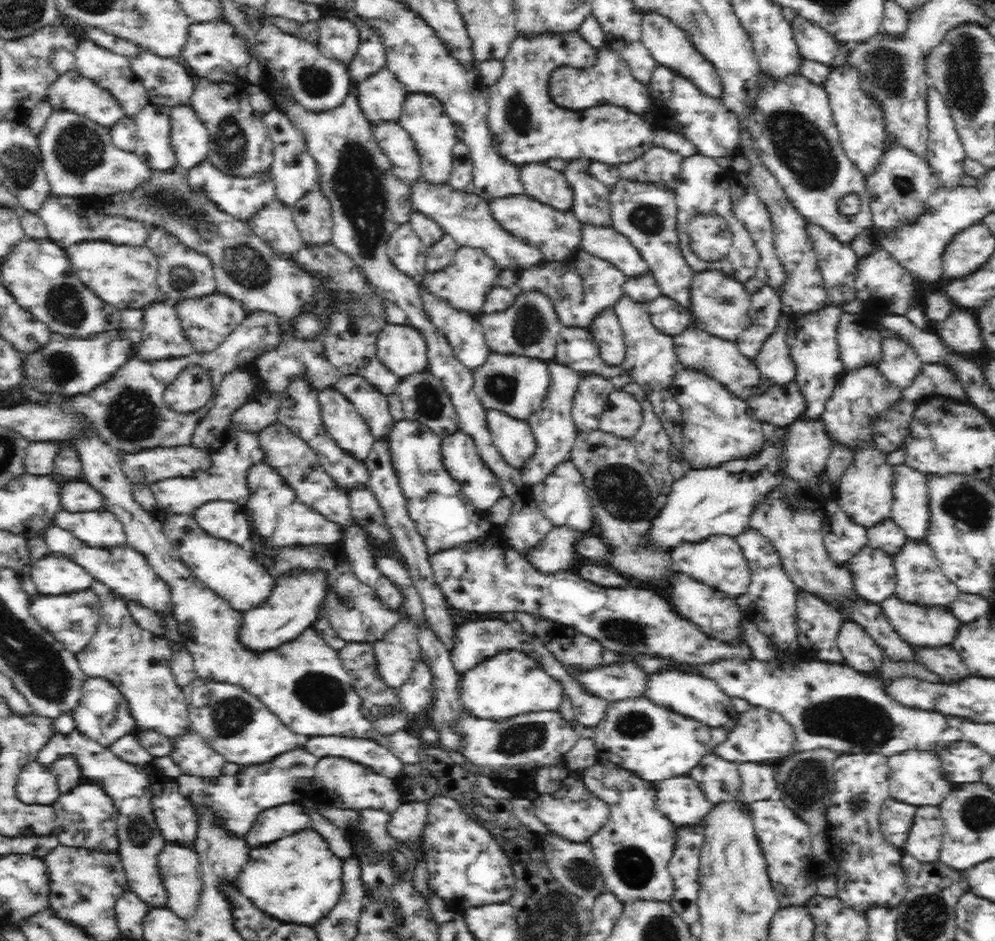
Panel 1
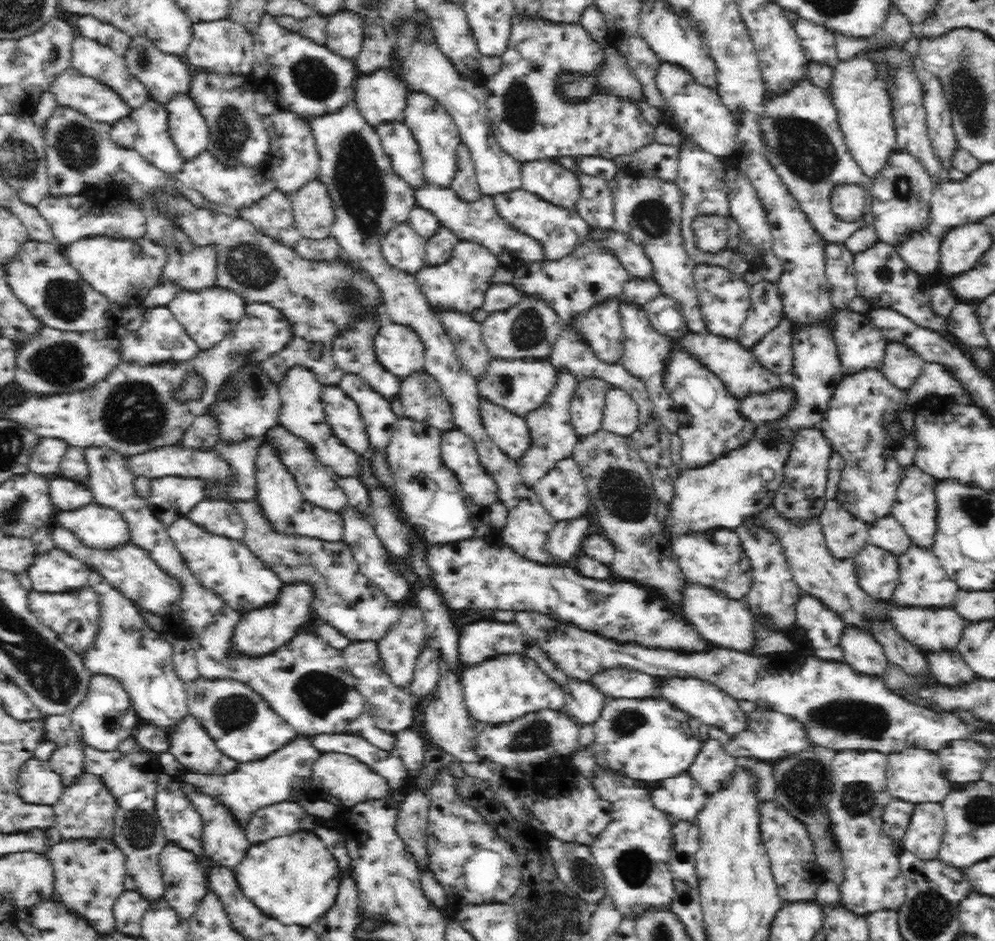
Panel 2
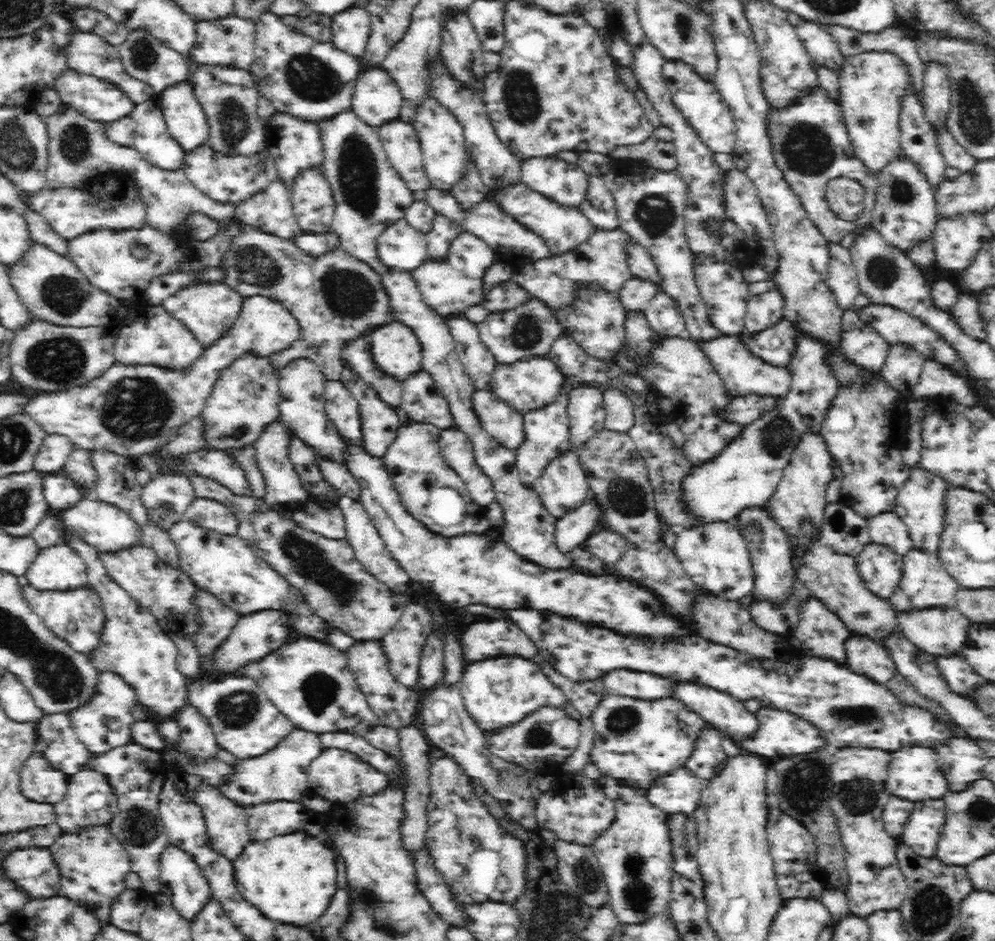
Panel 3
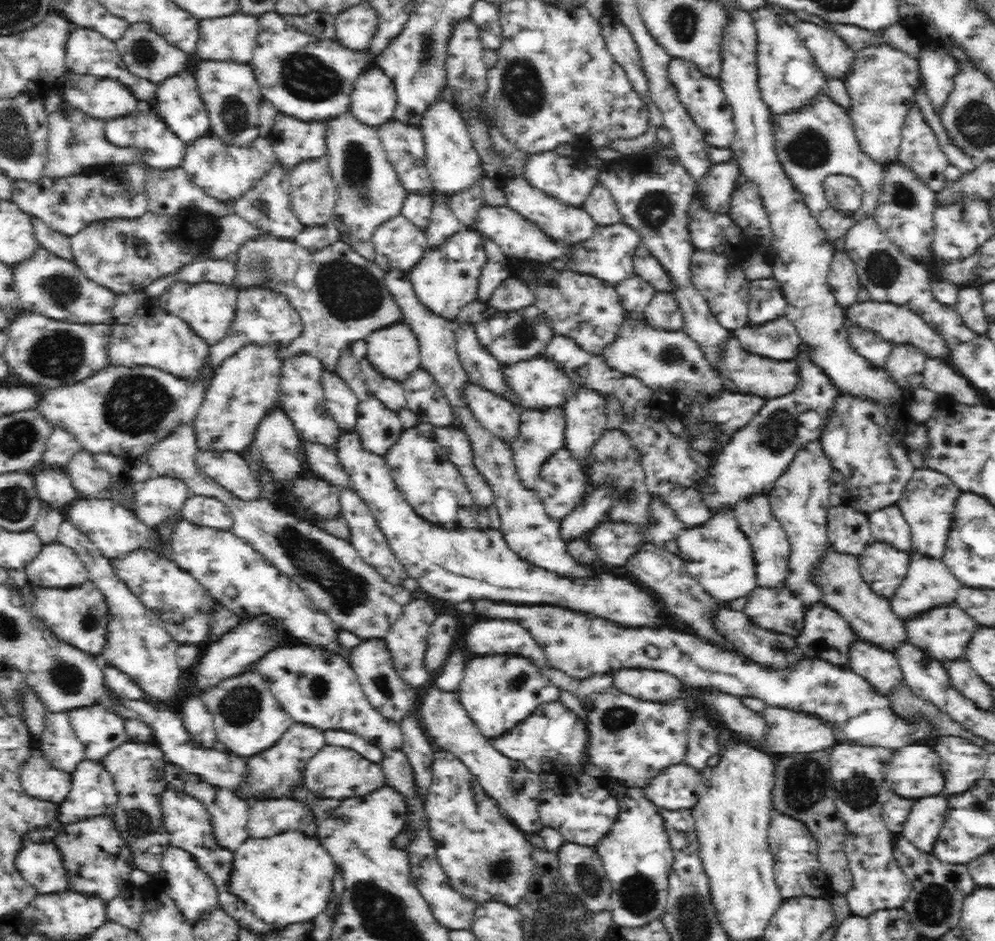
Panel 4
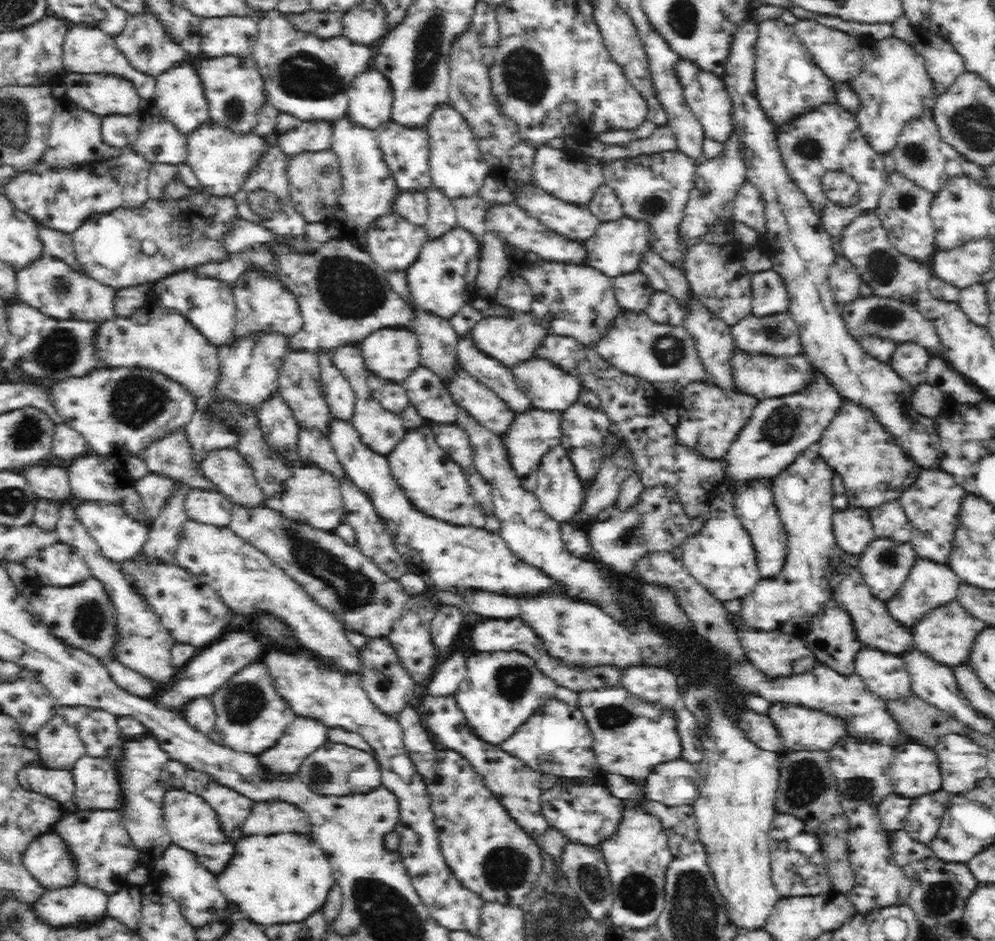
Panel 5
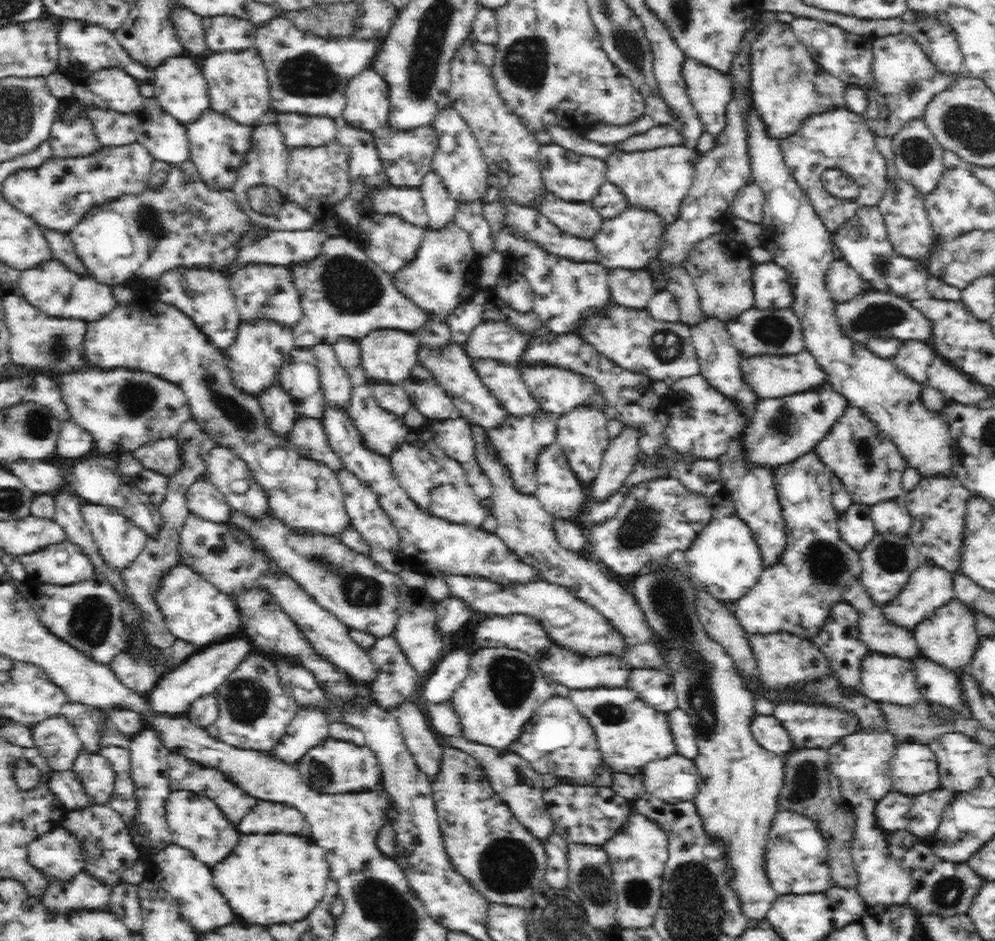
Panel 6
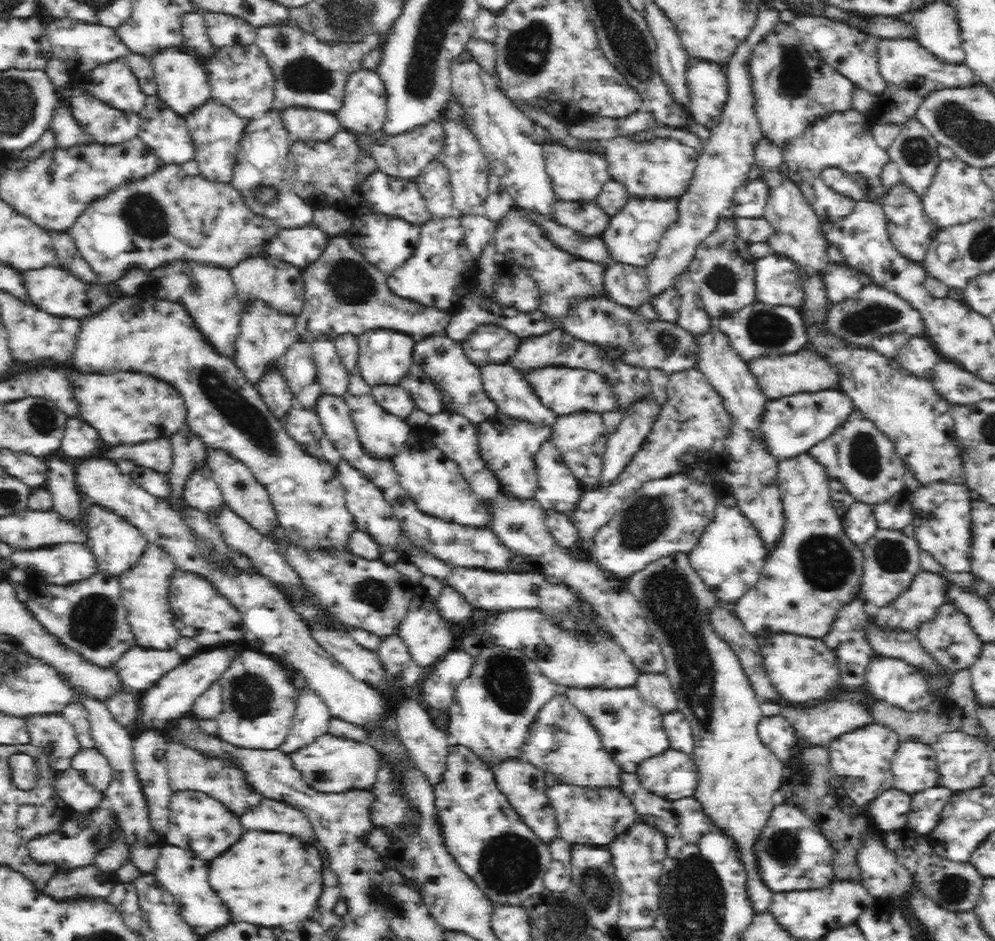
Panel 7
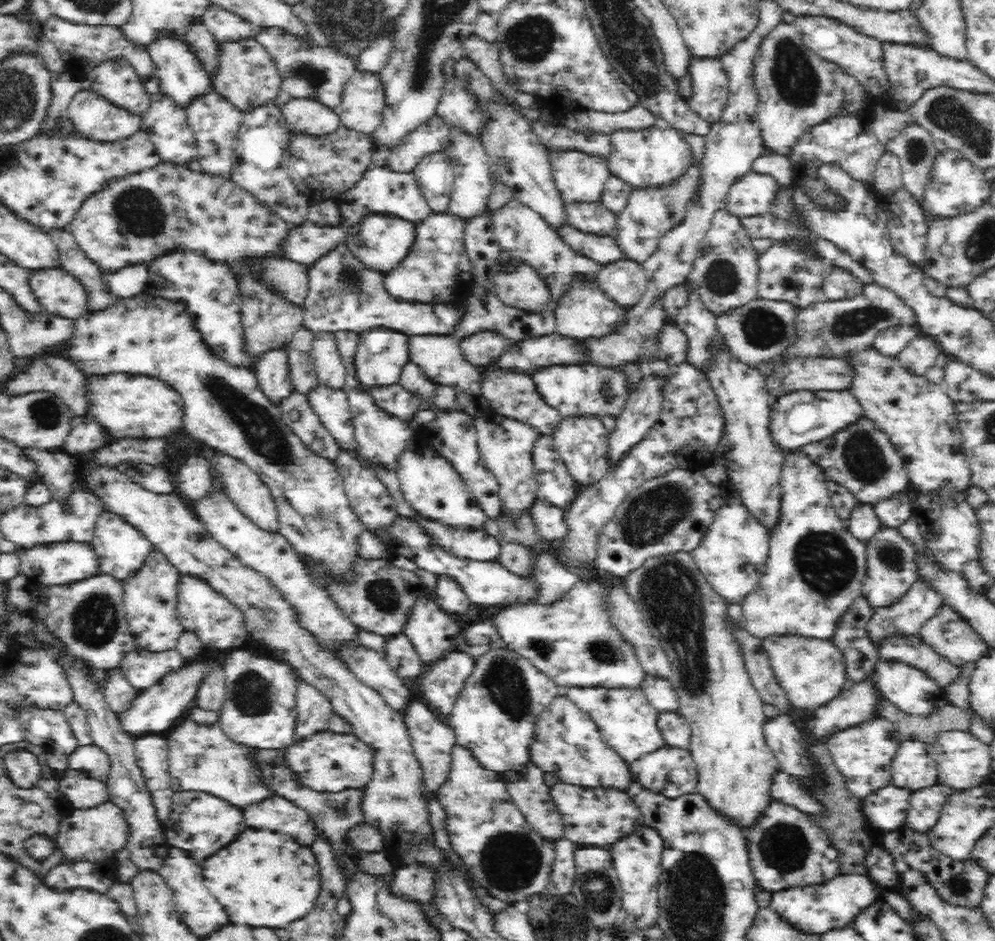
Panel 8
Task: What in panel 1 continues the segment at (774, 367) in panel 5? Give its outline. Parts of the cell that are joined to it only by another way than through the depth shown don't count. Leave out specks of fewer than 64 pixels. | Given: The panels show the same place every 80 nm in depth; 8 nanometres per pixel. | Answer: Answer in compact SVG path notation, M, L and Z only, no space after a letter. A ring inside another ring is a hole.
M692 325L682 334L672 337L672 340L679 362L688 365L688 367L696 367L696 369L706 371L708 375L712 375L714 379L722 383L728 392L744 401L749 396L756 395L774 385L772 379L762 375L752 358L740 353L735 341L712 336L710 333Z

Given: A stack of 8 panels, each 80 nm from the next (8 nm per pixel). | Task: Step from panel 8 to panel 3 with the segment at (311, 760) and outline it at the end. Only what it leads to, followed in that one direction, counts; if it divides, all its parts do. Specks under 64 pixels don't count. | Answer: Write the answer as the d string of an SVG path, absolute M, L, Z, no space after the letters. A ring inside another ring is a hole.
M334 747L325 748L307 766L307 786L332 802L350 802L365 795L380 794L389 785L386 773L364 762L357 754Z

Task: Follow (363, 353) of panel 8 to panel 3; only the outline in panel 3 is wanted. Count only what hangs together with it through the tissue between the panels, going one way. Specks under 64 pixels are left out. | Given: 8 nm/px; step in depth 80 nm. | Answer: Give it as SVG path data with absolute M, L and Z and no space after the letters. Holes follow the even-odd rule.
M400 321L388 323L369 332L369 353L377 368L384 374L403 381L413 372L422 370L420 343L413 330Z

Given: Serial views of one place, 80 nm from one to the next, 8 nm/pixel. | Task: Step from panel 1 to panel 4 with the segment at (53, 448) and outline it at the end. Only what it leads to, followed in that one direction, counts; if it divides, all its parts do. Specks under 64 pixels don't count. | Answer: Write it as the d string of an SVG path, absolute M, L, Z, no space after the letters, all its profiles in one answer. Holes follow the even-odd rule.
M56 427L48 438L46 452L42 463L48 467L63 468L78 452L82 452L82 443L72 432L62 427Z

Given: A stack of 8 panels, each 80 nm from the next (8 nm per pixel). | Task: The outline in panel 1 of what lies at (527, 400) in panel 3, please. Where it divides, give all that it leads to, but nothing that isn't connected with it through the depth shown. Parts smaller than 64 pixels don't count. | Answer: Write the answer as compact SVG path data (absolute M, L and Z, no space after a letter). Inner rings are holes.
M491 353L483 366L473 371L473 375L474 390L485 409L504 411L514 418L525 421L534 411L542 408L548 388L552 384L548 364L534 360L534 358L508 354Z

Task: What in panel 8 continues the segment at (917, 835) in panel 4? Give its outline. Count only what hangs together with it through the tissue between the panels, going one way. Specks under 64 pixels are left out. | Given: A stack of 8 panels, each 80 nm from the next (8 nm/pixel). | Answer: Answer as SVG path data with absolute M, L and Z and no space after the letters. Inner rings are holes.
M936 784L936 786L914 792L910 798L908 816L906 816L904 824L908 824L910 828L918 832L926 833L938 822L942 804L946 802L946 798L952 792L954 790L950 786L944 786L944 784L942 786Z

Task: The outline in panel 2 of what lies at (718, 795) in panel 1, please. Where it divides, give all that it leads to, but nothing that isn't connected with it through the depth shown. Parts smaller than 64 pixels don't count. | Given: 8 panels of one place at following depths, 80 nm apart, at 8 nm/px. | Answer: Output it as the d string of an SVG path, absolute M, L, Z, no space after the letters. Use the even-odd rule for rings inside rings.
M708 737L702 741L687 771L702 785L706 794L712 794L729 778L735 766L736 758L726 753L724 745Z

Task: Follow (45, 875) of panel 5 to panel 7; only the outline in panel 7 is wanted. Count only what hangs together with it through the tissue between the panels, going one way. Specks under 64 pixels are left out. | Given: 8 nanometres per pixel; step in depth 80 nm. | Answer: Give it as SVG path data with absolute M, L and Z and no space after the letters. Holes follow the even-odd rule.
M96 807L95 809L80 812L73 811L69 818L66 818L56 832L40 837L34 837L27 842L29 856L39 863L56 863L58 870L66 870L70 867L84 866L94 863L94 858L118 838L121 832L118 815L116 811L108 808Z

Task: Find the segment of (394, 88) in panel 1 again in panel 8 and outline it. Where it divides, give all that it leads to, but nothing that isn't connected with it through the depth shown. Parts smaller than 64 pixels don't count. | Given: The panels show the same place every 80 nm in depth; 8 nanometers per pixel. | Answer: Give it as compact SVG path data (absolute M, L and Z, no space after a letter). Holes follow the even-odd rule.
M357 71L345 86L341 100L333 109L341 124L370 135L380 124L385 108L385 91L379 74Z

